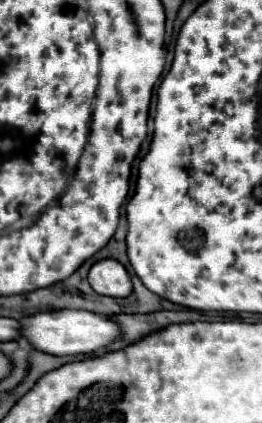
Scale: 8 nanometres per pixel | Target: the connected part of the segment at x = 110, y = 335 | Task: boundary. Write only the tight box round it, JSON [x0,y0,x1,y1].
[23,309,121,355]

